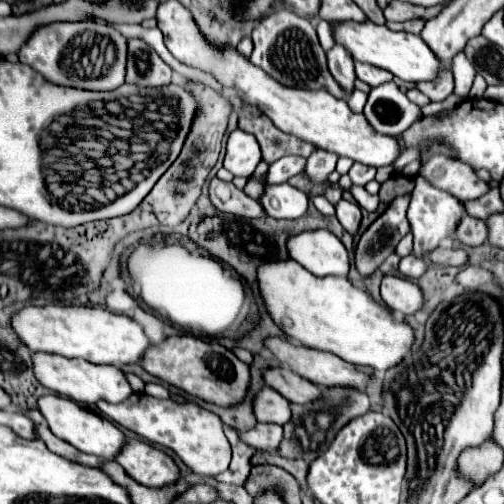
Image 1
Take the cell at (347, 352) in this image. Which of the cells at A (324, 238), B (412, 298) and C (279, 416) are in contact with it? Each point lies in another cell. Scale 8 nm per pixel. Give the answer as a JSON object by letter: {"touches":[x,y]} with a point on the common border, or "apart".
{"A":{"touches":[312,272]},"B":{"touches":[392,310]},"C":"apart"}

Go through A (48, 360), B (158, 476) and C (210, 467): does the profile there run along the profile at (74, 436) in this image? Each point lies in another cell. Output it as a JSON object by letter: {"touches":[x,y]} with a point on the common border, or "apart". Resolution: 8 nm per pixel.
{"A":{"touches":[69,398]},"B":{"touches":[122,450]},"C":{"touches":[109,419]}}

